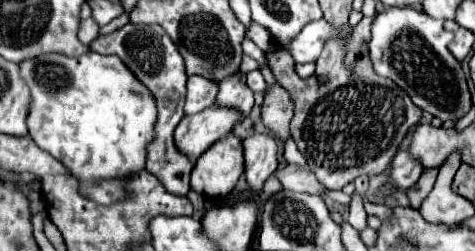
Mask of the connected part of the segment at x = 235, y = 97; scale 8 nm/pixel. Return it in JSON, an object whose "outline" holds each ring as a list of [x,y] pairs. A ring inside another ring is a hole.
{"outline":[[[235,74],[235,76],[227,78],[227,80],[223,80],[219,84],[219,94],[217,94],[215,104],[223,106],[223,108],[237,110],[241,114],[241,118],[249,116],[251,106],[253,106],[253,92],[245,84],[245,76]]]}

